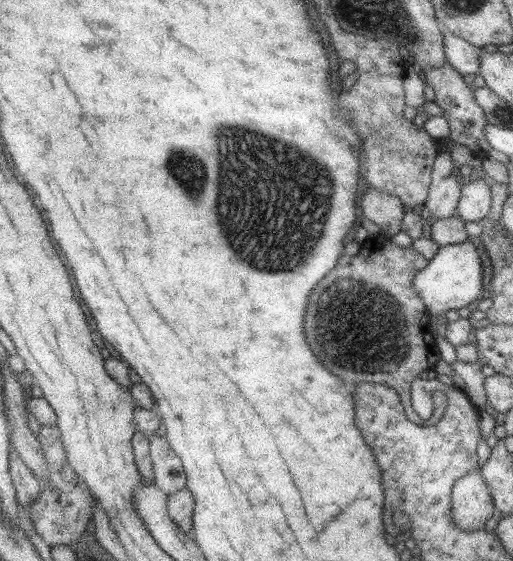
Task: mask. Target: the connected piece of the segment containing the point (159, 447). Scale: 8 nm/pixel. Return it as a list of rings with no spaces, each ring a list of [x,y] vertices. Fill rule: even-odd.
[[[165,436],[149,437],[149,456],[153,465],[153,484],[166,495],[186,485],[186,474],[180,458],[172,451]]]

